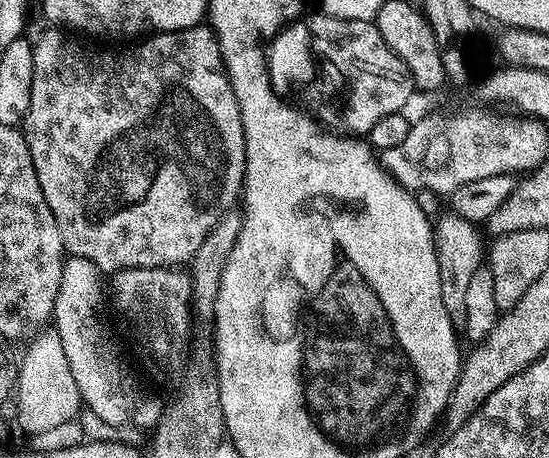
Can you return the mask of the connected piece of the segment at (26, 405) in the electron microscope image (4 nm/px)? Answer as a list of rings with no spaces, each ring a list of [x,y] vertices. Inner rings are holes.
[[[48,330],[48,332],[44,332],[38,335],[30,344],[26,356],[22,362],[22,366],[20,368],[20,374],[16,376],[16,386],[18,382],[18,422],[21,428],[27,432],[27,435],[33,436],[36,433],[45,432],[47,430],[51,430],[65,422],[72,421],[77,419],[77,416],[80,414],[78,413],[80,408],[82,408],[82,401],[79,396],[79,389],[76,387],[76,380],[72,377],[73,369],[71,368],[70,361],[66,357],[64,353],[64,344],[60,341],[60,336],[57,331],[55,330]]]

